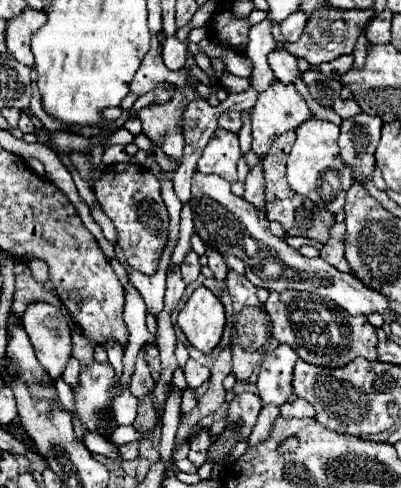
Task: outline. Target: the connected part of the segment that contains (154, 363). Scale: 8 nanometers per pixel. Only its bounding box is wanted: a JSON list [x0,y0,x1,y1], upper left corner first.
[146,343,162,381]

